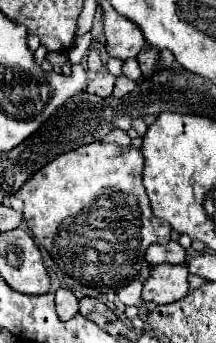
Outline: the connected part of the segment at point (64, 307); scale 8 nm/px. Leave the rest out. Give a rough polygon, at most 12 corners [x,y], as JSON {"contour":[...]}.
{"contour":[[68,289],[56,293],[56,313],[62,321],[78,313],[78,299]]}

